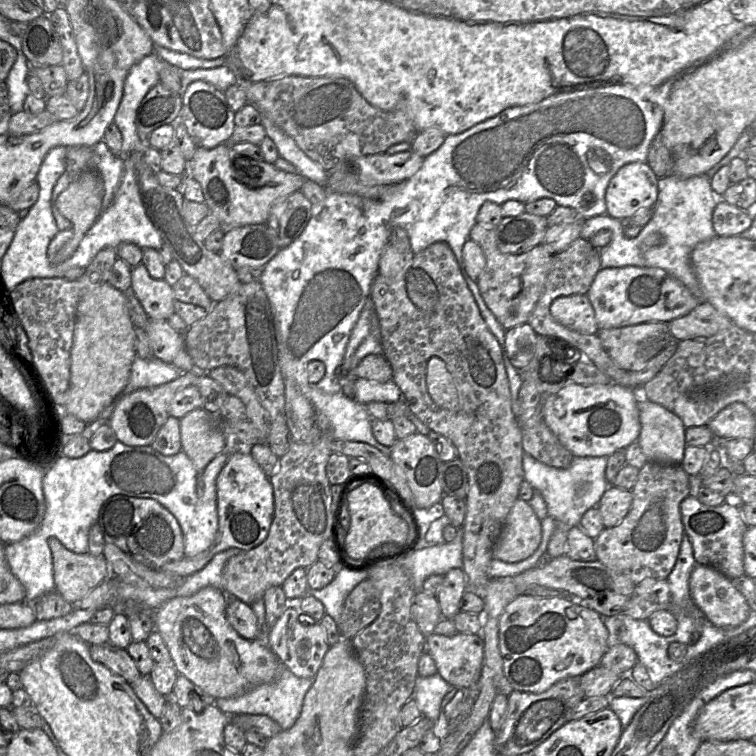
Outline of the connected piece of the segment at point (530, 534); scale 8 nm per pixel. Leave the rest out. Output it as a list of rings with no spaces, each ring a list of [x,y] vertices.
[[[517,499],[493,546],[492,557],[519,562],[531,556],[542,538],[541,520],[527,501]]]

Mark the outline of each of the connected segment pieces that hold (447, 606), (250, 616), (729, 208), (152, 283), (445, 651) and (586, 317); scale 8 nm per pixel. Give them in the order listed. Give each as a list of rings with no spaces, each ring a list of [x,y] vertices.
[[[452,568],[443,576],[442,585],[435,595],[442,618],[453,619],[460,610],[460,601],[467,590],[467,579],[463,568]]]
[[[227,597],[226,619],[242,638],[256,640],[260,636],[260,627],[252,608],[235,597]]]
[[[719,198],[712,214],[712,224],[716,235],[736,236],[747,230],[753,218],[741,208],[728,204]]]
[[[142,262],[132,268],[131,288],[151,320],[167,320],[175,313],[172,286],[151,277]]]
[[[456,632],[452,636],[432,633],[426,637],[426,651],[433,657],[437,673],[451,686],[469,688],[479,684],[484,666],[484,639],[481,633]]]
[[[587,295],[561,296],[553,300],[550,314],[561,325],[582,334],[597,334],[594,309]]]

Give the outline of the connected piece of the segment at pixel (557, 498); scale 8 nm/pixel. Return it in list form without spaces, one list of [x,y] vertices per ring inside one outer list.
[[[525,452],[522,457],[524,480],[541,493],[548,515],[558,525],[565,527],[578,526],[583,514],[598,506],[602,495],[610,486],[605,477],[606,465],[606,456],[574,457],[570,466],[565,469],[543,464]]]

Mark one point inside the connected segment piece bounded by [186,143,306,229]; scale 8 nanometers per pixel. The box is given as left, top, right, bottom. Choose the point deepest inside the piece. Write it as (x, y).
(237, 200)

